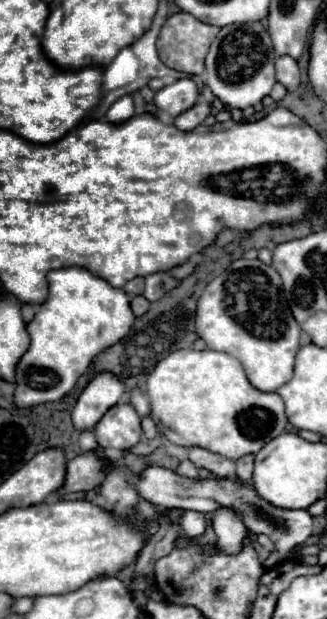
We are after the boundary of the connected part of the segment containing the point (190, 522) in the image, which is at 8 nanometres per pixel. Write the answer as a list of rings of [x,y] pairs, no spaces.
[[[186,510],[182,512],[180,518],[180,532],[188,538],[198,538],[202,536],[206,530],[206,518],[202,512],[194,512],[194,510]]]

